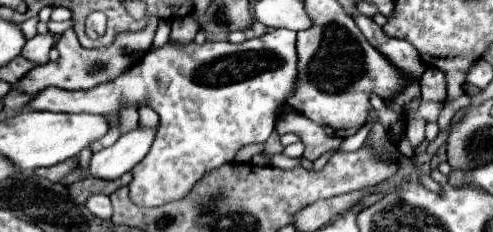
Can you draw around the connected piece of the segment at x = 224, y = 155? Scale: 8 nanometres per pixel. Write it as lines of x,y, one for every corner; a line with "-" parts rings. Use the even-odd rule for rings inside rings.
270,30
266,32
264,36
260,38
252,38
252,40
244,40
242,44
232,44
232,42
226,42
226,40
206,40
204,44
196,44
196,42
190,42
190,44
174,44
174,42
166,42
164,46
160,48
154,48
154,50
148,50
140,62
136,62
130,70
126,70
122,76
114,78
112,82
108,84
100,84
96,88
90,88
90,90
78,90
78,92
68,92
68,90
58,90
58,88
46,88
42,94
36,94
30,102
30,108
32,110
48,110
48,112
94,112
94,114
118,114
122,108
128,108
128,106
150,106
158,116
160,116
160,128
158,128
158,134
156,134
156,140
150,148
150,152
144,156
144,160
140,164
136,164
130,172
132,172
132,182
128,184
128,190
130,190
130,198
134,204
138,206
162,206
162,204
168,204
168,202
174,202
174,200
182,200
186,194
190,194
190,190
194,188
196,182
200,182
204,178
204,174
210,174
214,168
220,168
224,164
230,164
234,162
236,154
240,148
248,146
248,144
256,144
256,142
266,142
268,136
272,134
274,130
274,124
276,124
276,118
278,118
278,110
286,104
286,100
294,94
296,90
296,80
298,80
298,54
296,54
296,32
292,30

